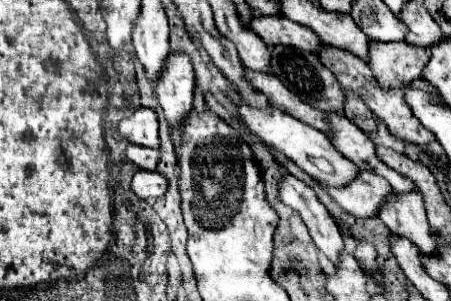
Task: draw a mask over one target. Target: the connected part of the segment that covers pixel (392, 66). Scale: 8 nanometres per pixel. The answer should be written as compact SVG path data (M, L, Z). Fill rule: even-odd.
M404 40L370 44L370 70L384 90L404 88L406 82L420 78L422 68L428 64L430 52Z

